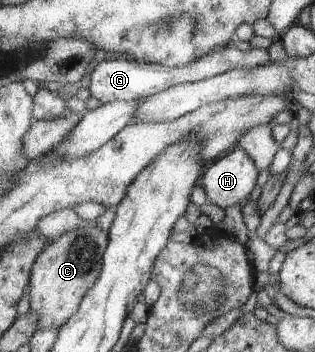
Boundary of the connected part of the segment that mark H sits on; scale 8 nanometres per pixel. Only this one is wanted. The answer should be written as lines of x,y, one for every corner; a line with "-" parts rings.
237,147
208,164
200,178
200,186
207,201
224,209
229,208
253,192
259,171
249,153

